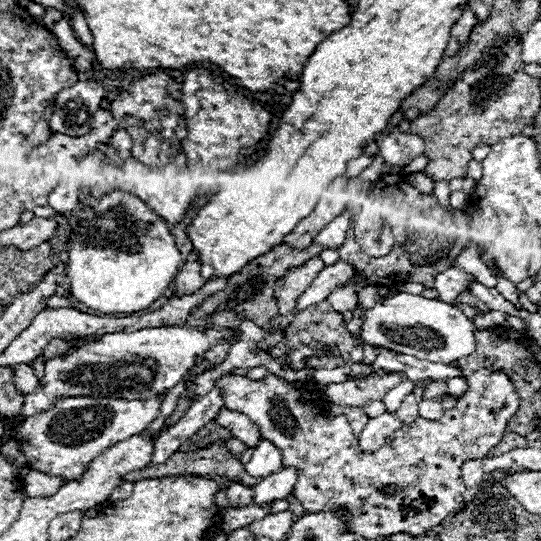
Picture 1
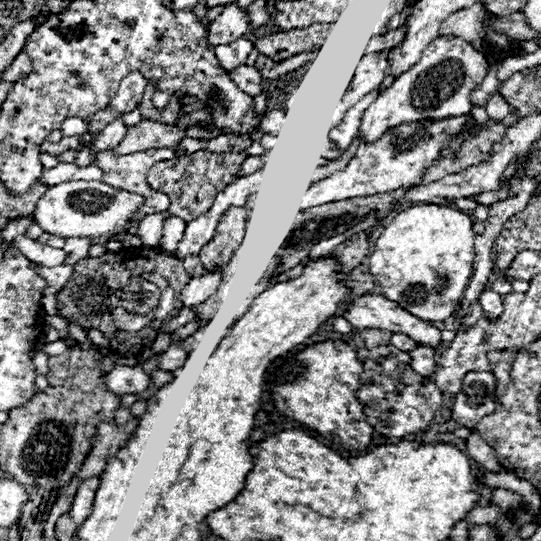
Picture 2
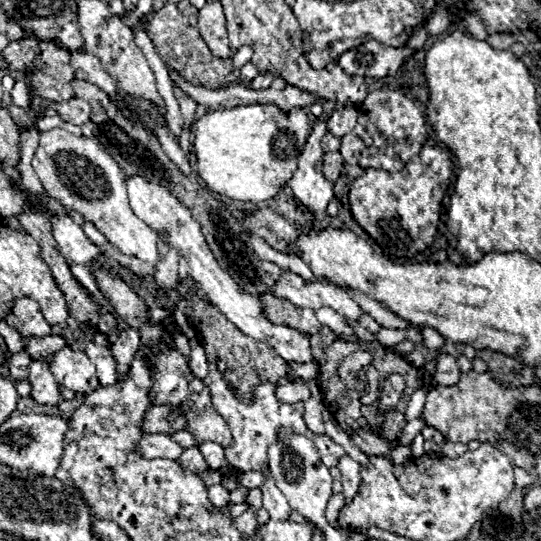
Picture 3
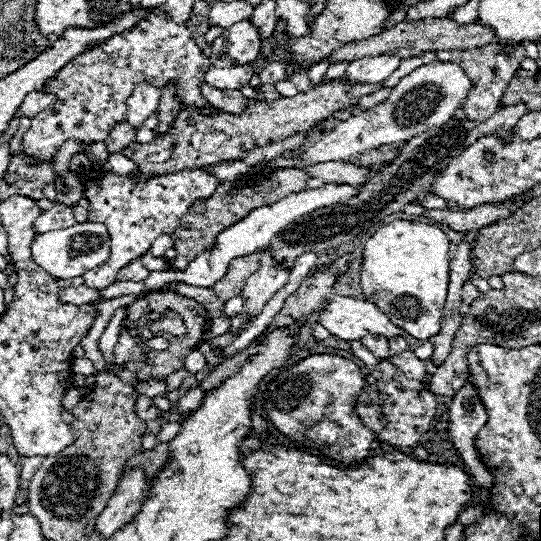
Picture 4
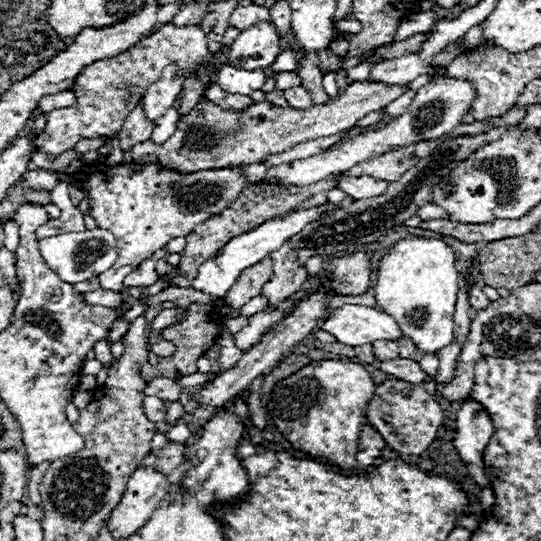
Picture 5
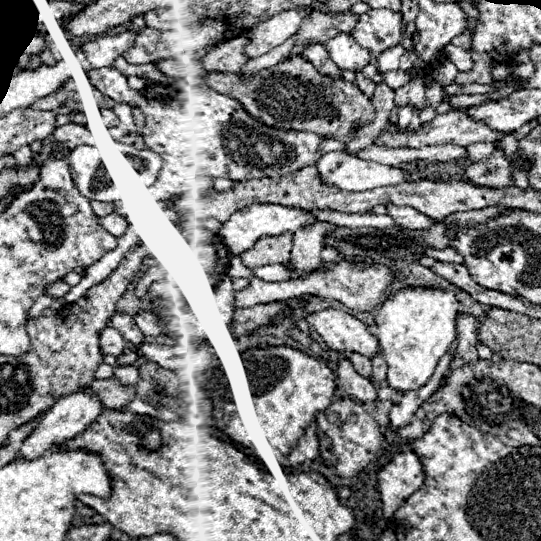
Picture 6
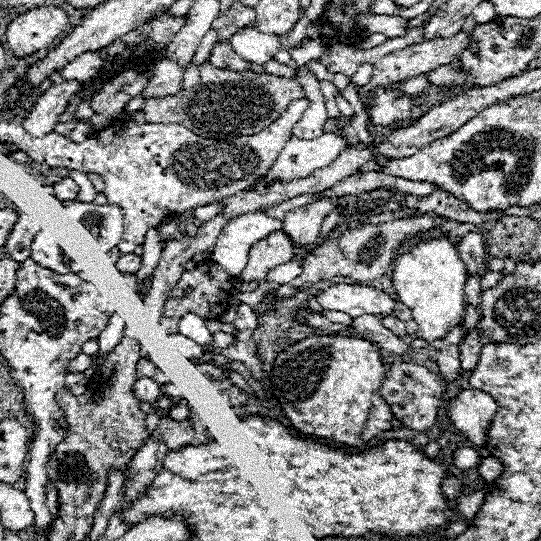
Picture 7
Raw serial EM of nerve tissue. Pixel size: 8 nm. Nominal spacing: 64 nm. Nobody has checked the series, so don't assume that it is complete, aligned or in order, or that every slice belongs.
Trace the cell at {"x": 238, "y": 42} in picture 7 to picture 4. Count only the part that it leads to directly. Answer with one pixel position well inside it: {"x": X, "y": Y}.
{"x": 223, "y": 78}

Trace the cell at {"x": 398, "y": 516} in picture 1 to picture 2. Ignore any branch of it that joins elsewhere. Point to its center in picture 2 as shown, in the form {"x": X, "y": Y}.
{"x": 77, "y": 57}

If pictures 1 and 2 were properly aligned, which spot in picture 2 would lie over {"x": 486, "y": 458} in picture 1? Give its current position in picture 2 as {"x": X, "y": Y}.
{"x": 10, "y": 86}

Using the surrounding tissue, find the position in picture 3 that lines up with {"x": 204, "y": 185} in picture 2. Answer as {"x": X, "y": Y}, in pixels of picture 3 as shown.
{"x": 243, "y": 348}

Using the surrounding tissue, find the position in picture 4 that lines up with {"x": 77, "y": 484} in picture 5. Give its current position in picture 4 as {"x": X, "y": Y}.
{"x": 69, "y": 480}

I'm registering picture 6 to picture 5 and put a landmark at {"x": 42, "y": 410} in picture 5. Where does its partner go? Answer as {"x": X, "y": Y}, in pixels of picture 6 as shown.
{"x": 8, "y": 301}

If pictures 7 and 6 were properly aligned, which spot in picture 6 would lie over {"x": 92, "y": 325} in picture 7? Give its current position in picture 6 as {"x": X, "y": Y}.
{"x": 86, "y": 256}

